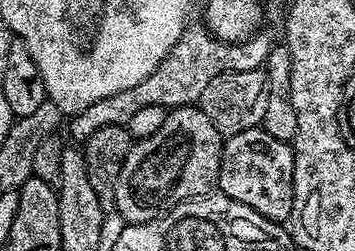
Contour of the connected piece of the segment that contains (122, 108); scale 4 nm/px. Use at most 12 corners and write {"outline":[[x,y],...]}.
{"outline":[[188,19],[137,86],[70,117],[72,141],[125,126],[137,110],[198,105],[217,74],[257,69],[263,30],[227,43]]}

